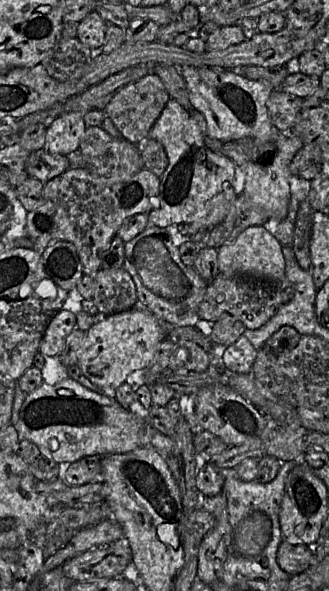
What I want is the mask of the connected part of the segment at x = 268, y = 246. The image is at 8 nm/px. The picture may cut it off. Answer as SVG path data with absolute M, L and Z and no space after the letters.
M251 226L217 249L219 273L226 277L244 276L269 282L285 279L282 245L262 226Z

